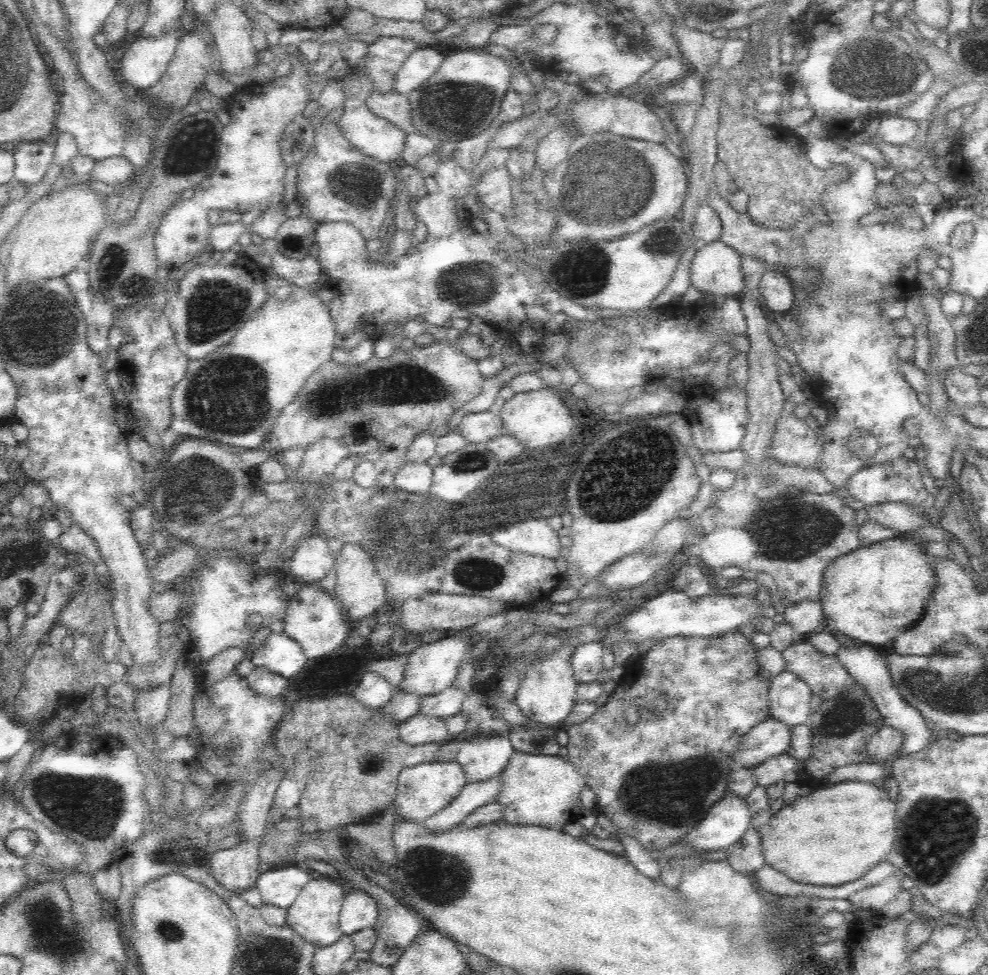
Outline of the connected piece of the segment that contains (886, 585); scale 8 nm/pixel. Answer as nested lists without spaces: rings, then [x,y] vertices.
[[[890,538],[870,546],[860,546],[846,556],[830,561],[823,570],[819,594],[823,608],[823,626],[829,627],[841,637],[862,640],[876,646],[886,644],[923,617],[934,583],[930,557],[918,542]]]

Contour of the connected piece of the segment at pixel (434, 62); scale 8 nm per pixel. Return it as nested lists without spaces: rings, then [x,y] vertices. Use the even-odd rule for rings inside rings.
[[[419,46],[417,50],[403,63],[396,75],[394,91],[398,94],[410,94],[424,81],[437,72],[445,56],[428,46]]]

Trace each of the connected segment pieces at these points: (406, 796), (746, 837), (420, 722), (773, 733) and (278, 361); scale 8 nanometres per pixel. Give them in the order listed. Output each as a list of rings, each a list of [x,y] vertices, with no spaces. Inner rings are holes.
[[[438,762],[417,764],[416,766],[402,769],[397,780],[397,791],[393,800],[393,807],[398,811],[399,818],[413,822],[424,822],[426,818],[436,814],[468,783],[457,762]]]
[[[753,826],[748,827],[745,833],[728,848],[728,862],[734,866],[734,871],[752,874],[758,868],[766,865],[761,849],[759,832]]]
[[[418,713],[398,725],[399,737],[402,742],[412,746],[450,740],[445,722],[437,716]]]
[[[770,717],[742,735],[731,757],[734,764],[753,768],[771,756],[784,753],[790,739],[790,727]]]
[[[271,268],[266,270],[264,283],[268,289],[268,298],[258,308],[250,320],[240,325],[238,332],[232,337],[232,342],[224,344],[201,359],[189,359],[185,377],[178,382],[172,394],[173,420],[170,432],[178,434],[179,438],[198,438],[208,440],[208,443],[220,444],[226,442],[238,448],[258,448],[268,441],[268,432],[282,412],[298,396],[306,381],[322,364],[331,360],[335,346],[335,324],[329,307],[308,287],[301,287],[287,282],[274,273]],[[280,286],[290,287],[290,294],[284,300],[276,295]]]

